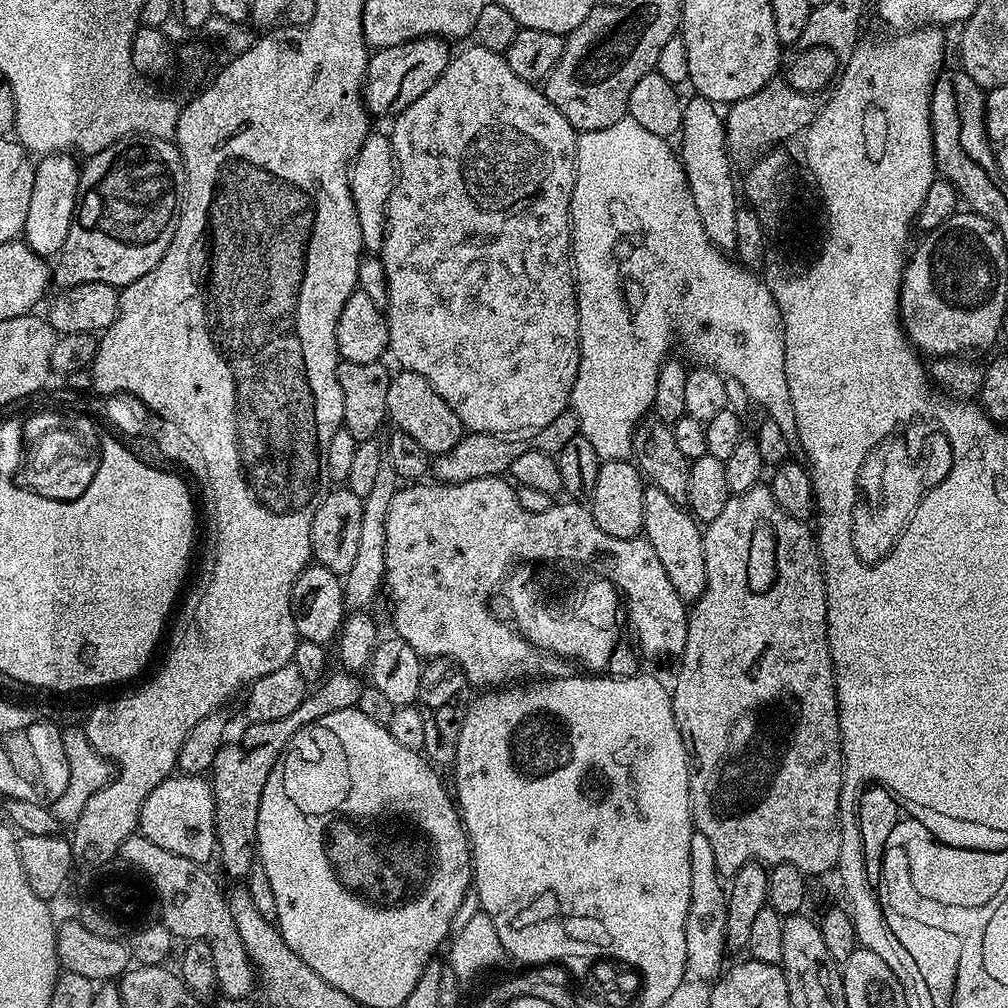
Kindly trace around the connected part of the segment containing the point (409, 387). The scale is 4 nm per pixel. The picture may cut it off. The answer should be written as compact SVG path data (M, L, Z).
M397 371L390 382L390 390L386 390L386 406L388 407L387 419L396 423L395 427L405 432L414 441L418 442L422 449L433 457L442 455L454 447L465 435L466 429L461 424L458 414L450 410L450 406L430 386L422 374Z

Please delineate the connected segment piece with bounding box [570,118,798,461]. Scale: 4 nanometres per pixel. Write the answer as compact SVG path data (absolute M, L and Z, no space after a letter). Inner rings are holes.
M625 118L614 122L614 126L606 126L602 130L594 130L593 132L581 132L576 137L576 181L574 182L574 190L572 191L572 262L574 265L574 275L576 277L576 305L578 306L578 314L580 315L580 365L578 366L578 378L574 382L574 390L572 391L572 399L570 401L571 411L576 413L578 421L579 435L586 438L586 442L590 442L590 446L594 446L594 450L600 456L601 461L606 460L623 460L626 454L631 453L632 437L636 435L636 428L640 425L642 414L652 412L652 403L654 402L654 390L658 386L658 374L665 360L669 359L672 348L672 343L675 340L681 340L684 343L684 348L698 360L701 365L707 366L710 369L715 369L724 378L727 378L733 385L737 384L758 407L761 408L763 415L769 420L773 420L778 424L782 434L789 442L798 441L798 430L796 429L796 419L794 418L794 402L790 398L790 386L786 386L786 350L784 349L784 323L780 317L780 311L776 305L776 299L772 297L772 291L769 290L767 283L762 279L759 280L755 271L749 270L741 266L731 255L725 254L719 248L714 248L708 239L701 239L702 229L700 219L698 218L698 210L692 201L692 195L688 189L688 183L684 177L684 167L680 165L680 157L674 151L667 139L658 134L650 134L650 130L646 130L643 126L638 126L638 122L634 122L631 118ZM688 236L692 240L701 239L701 244L688 244Z

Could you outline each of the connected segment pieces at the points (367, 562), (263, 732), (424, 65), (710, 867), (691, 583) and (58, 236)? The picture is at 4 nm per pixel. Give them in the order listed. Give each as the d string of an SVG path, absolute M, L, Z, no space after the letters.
M386 458L382 466L378 466L378 475L374 482L374 490L362 499L362 531L358 541L358 555L354 558L354 566L342 577L344 586L344 606L348 610L364 610L376 600L376 594L381 593L384 584L384 551L386 550L386 518L390 510L390 502L394 502L394 494L398 490L398 477Z
M336 670L315 690L304 697L302 706L278 722L249 723L240 744L225 743L216 751L216 757L210 769L210 783L214 810L216 811L216 843L218 861L232 876L244 876L251 870L257 859L256 831L258 830L258 810L262 802L262 790L270 770L276 765L285 746L310 722L326 718L338 710L354 708L360 697L361 677L347 670Z
M419 36L398 46L381 48L373 51L368 58L368 69L364 75L364 106L373 117L388 116L395 117L410 102L418 102L434 82L446 70L450 59L448 52L449 41L438 36Z
M693 831L690 838L690 910L686 914L686 966L689 977L712 982L721 975L726 953L726 910L728 898L726 884L714 862L714 846L706 839L706 834Z
M654 486L644 490L644 530L643 539L654 546L654 554L658 554L658 562L666 569L670 583L678 593L678 598L685 602L695 602L706 590L706 550L701 525L687 507L678 505L670 494L658 490Z
M53 154L43 157L36 164L34 194L30 194L30 210L26 214L22 240L30 251L39 256L55 257L66 242L66 230L70 230L80 181L81 165L76 164L76 159L72 154Z

